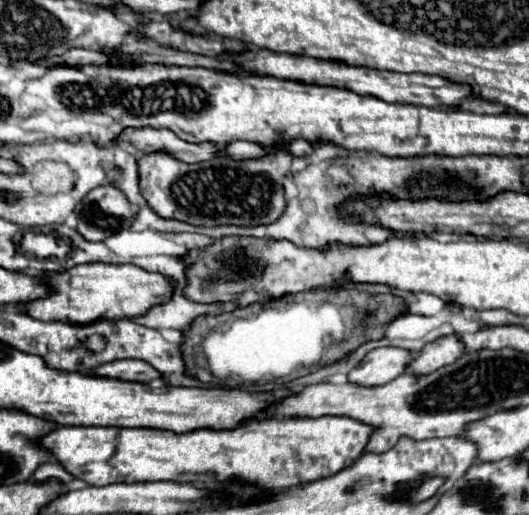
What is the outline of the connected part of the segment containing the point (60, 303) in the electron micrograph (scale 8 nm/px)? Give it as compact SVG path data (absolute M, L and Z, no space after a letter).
M82 264L48 278L52 296L26 304L26 312L38 320L90 324L98 320L122 320L144 316L154 304L166 304L174 284L158 272L146 272L134 264Z

